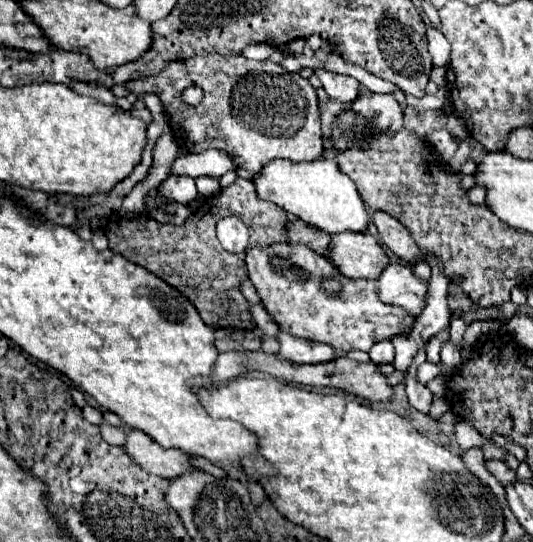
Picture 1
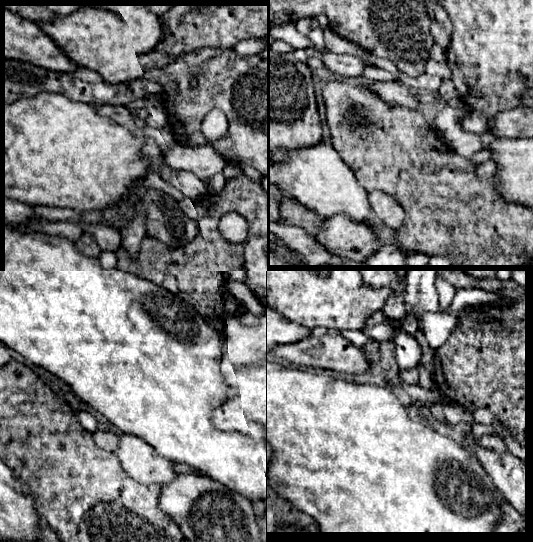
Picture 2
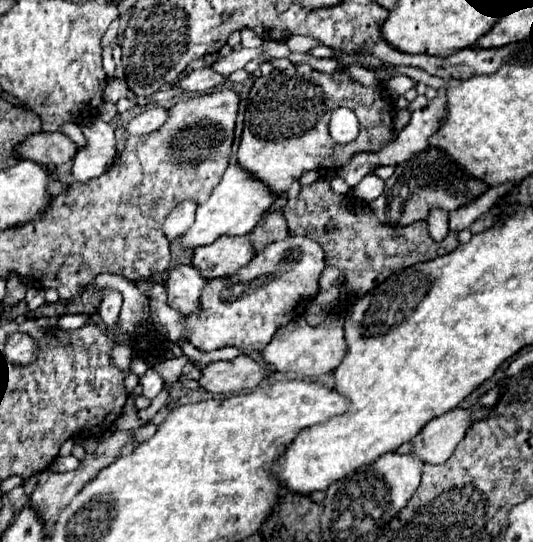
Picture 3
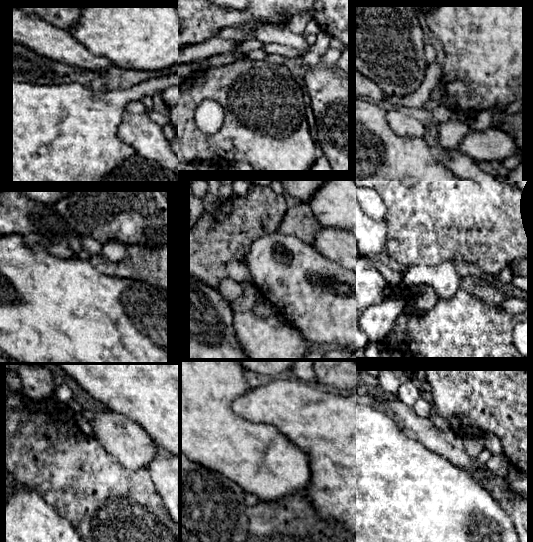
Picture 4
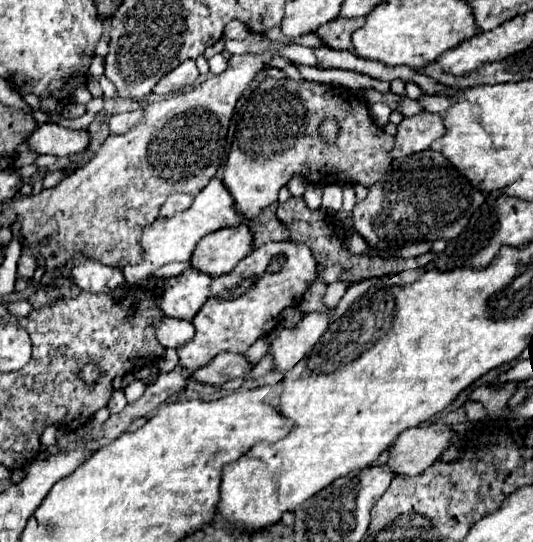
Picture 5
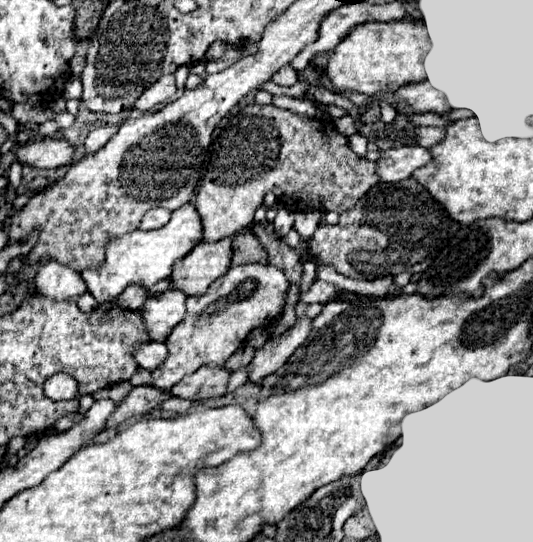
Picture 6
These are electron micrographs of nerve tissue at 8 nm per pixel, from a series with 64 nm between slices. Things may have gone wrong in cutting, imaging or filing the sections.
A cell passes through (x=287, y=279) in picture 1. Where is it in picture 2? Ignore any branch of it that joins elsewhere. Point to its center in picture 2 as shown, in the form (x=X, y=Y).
(x=308, y=286)

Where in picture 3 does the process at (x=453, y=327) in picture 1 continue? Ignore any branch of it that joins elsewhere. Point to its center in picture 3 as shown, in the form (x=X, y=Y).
(x=108, y=310)

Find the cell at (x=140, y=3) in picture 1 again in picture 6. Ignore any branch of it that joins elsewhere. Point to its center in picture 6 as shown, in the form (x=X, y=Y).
(x=333, y=27)

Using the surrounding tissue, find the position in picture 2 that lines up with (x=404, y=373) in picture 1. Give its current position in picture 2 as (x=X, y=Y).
(x=392, y=352)

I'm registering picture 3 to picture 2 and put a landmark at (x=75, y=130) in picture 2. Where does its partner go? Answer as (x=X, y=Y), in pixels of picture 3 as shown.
(x=490, y=104)

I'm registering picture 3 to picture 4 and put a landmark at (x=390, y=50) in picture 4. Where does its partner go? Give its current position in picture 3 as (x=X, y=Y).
(x=154, y=46)

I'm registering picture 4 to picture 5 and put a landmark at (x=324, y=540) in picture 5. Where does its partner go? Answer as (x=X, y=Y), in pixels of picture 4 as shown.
(x=209, y=521)

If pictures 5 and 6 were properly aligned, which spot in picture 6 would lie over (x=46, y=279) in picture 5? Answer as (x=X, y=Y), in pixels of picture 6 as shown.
(x=16, y=292)

